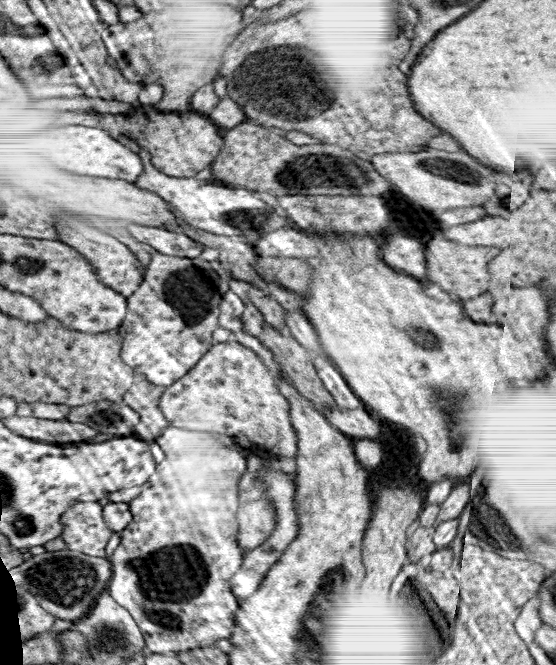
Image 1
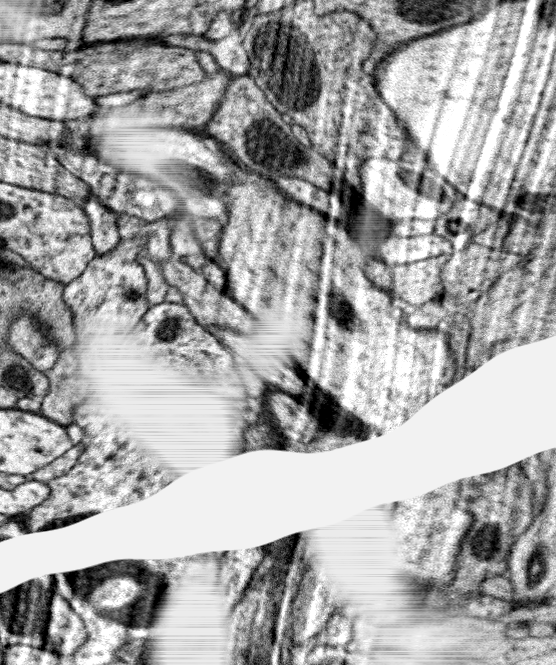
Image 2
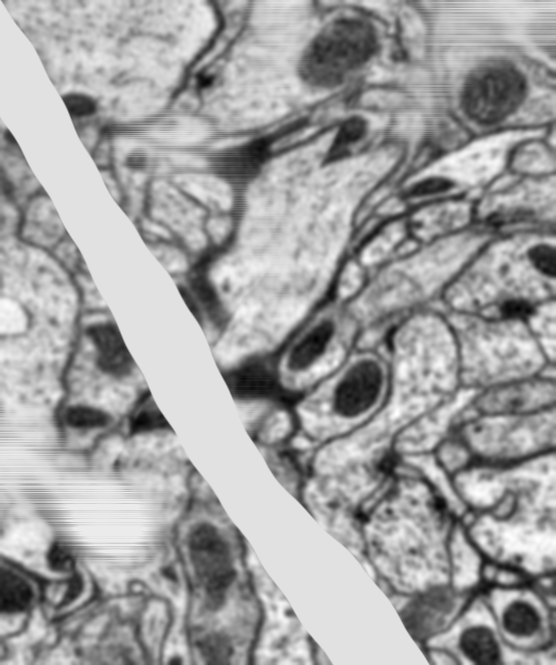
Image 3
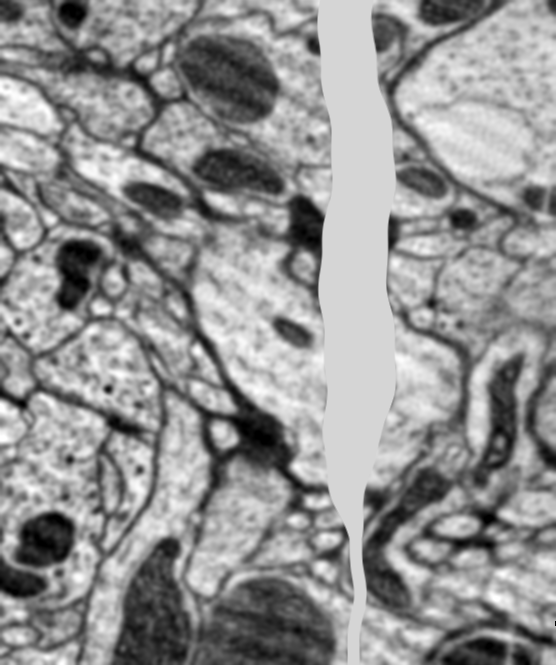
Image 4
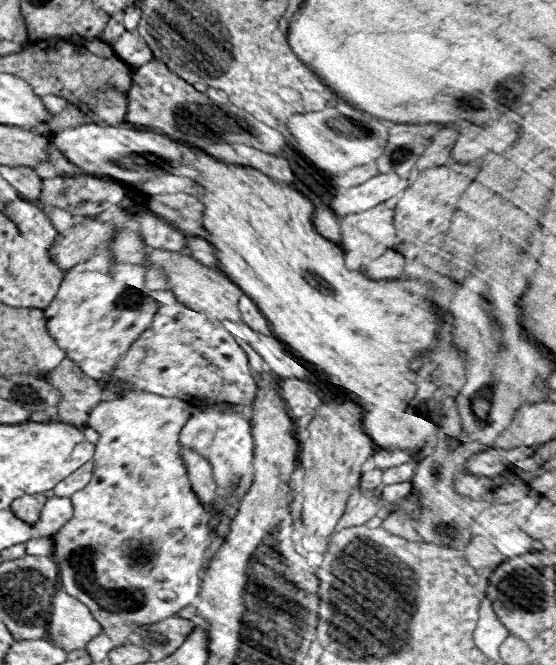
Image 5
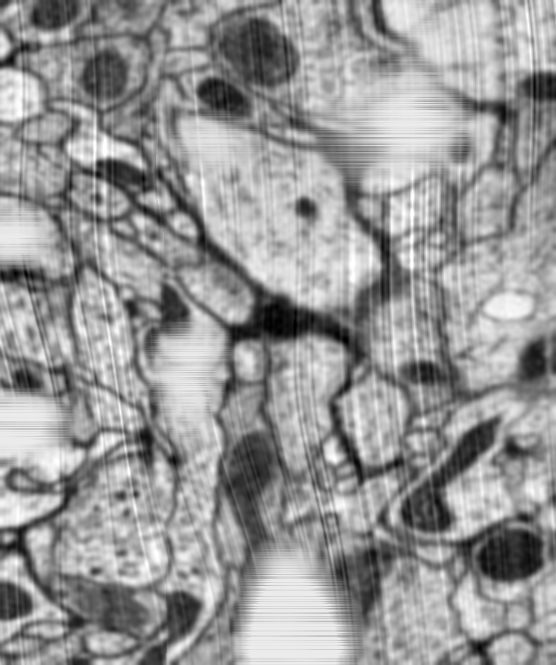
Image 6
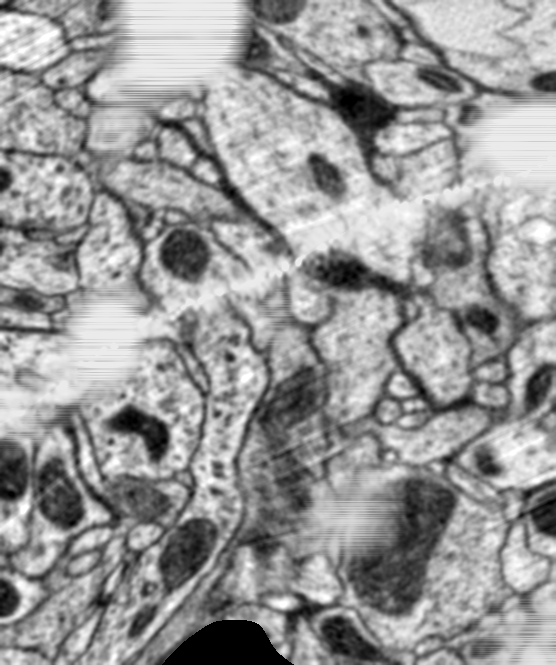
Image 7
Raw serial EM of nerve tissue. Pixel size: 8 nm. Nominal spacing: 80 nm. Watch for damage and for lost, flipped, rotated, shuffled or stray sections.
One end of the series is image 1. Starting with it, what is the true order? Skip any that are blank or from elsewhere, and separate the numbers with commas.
1, 4, 5, 2, 7, 6, 3

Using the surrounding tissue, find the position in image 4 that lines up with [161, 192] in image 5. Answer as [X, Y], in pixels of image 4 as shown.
[146, 228]

